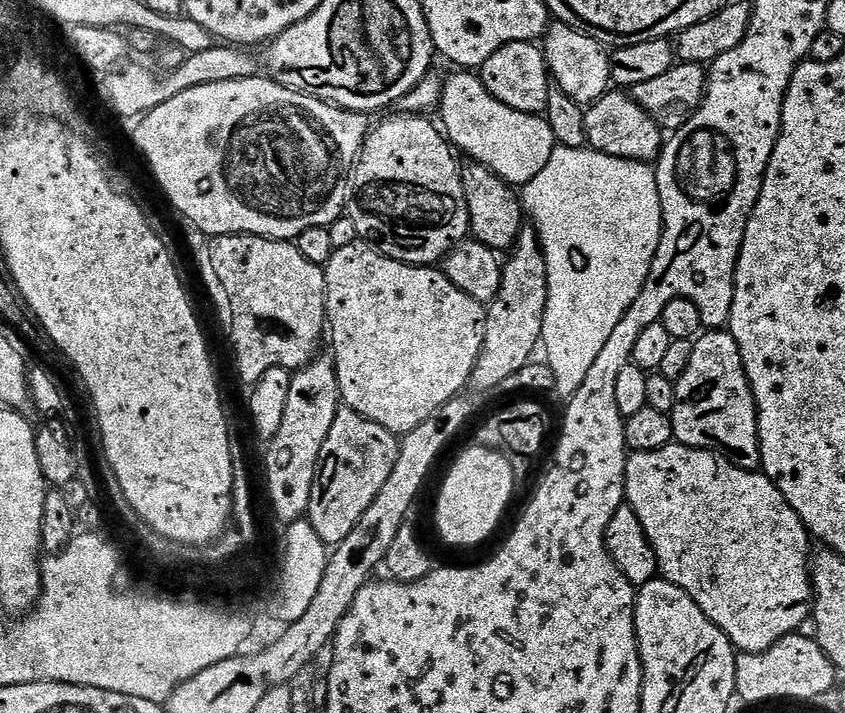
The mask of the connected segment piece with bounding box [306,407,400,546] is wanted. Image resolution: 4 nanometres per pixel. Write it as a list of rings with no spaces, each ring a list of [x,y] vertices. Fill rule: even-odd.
[[[341,407],[322,446],[316,485],[312,488],[310,506],[306,513],[306,519],[324,544],[341,544],[346,534],[358,526],[370,502],[378,498],[378,490],[386,486],[386,478],[390,478],[390,470],[394,470],[394,462],[398,462],[399,453],[400,440],[390,430],[362,418],[354,410]]]

